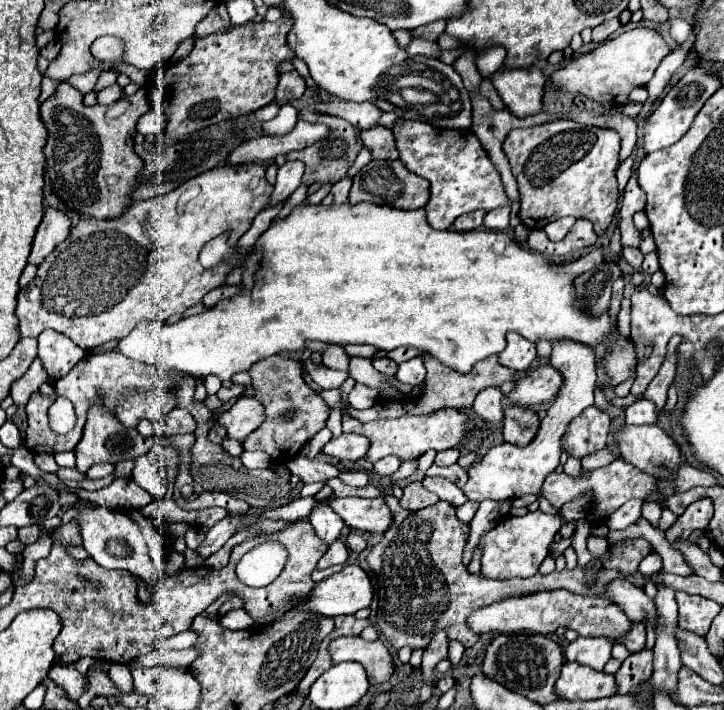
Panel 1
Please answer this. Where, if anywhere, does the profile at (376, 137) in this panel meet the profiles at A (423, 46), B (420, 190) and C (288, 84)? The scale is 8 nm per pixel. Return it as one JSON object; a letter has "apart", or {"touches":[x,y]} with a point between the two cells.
{"A":"apart","B":{"touches":[385,159]},"C":"apart"}

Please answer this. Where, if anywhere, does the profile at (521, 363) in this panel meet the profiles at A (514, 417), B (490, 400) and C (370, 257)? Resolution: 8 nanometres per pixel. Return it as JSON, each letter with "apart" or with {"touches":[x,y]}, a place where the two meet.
{"A":"apart","B":"apart","C":{"touches":[519,334]}}

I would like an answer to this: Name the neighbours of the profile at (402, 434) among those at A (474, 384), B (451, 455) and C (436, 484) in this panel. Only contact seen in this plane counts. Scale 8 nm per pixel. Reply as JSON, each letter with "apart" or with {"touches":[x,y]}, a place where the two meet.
{"A":{"touches":[436,410]},"B":{"touches":[450,448]},"C":"apart"}

